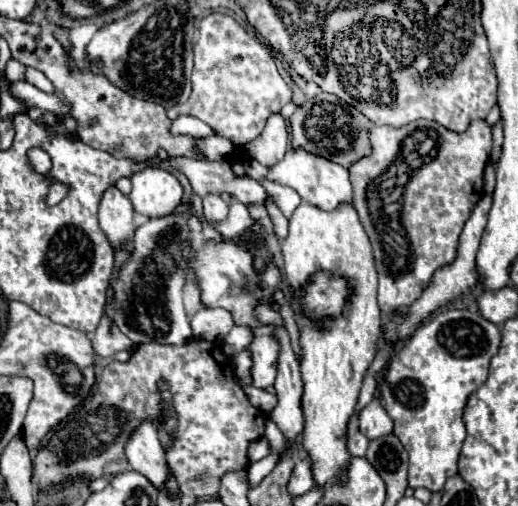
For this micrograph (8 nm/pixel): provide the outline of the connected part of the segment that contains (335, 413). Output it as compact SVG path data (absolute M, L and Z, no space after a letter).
M301 202L293 216L289 218L289 234L281 242L281 252L285 258L285 276L293 288L301 288L309 274L317 270L329 270L349 278L355 288L349 306L335 320L325 322L321 330L315 322L297 314L297 324L301 330L301 376L303 376L303 446L313 460L315 484L325 486L327 482L343 476L349 464L345 430L347 422L355 410L357 396L361 390L363 376L373 362L377 352L377 338L381 328L381 310L377 304L377 270L375 256L369 236L357 216L353 204L343 202L335 210L321 210L313 204Z

